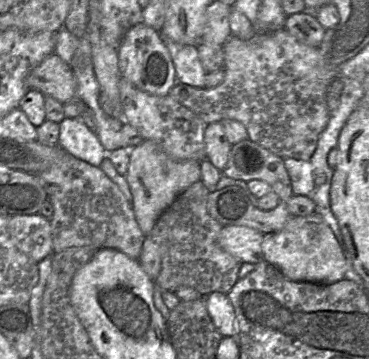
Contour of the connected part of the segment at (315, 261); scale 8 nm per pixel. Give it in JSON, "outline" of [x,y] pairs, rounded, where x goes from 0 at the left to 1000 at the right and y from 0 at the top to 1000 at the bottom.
{"outline":[[[867,596],[789,602],[753,646],[715,652],[713,724],[794,783],[905,788],[935,774],[940,724],[908,655]]]}

